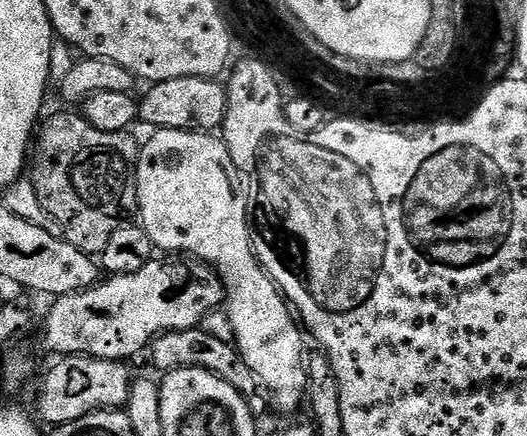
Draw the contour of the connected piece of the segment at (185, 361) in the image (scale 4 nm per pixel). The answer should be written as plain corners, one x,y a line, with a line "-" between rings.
201,327
189,329
186,332
161,334
150,345
150,355
154,365
161,369
160,371
201,368
219,375
225,382
231,383
241,393
241,396
248,400
249,409
255,417
261,417
261,414
267,409
267,403
263,398
254,397
257,389
259,390
259,382
236,348
226,340
215,339
215,337
207,335

